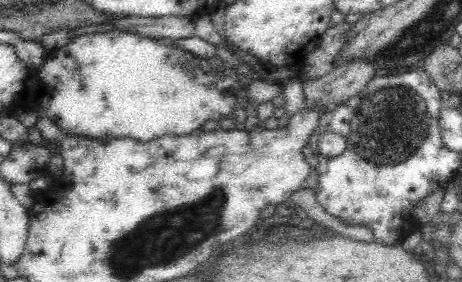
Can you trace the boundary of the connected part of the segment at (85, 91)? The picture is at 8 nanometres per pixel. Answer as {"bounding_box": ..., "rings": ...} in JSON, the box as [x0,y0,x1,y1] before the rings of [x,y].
{"bounding_box":[36,30,247,143],"rings":[[[112,30],[87,34],[62,46],[54,53],[52,61],[42,63],[38,69],[43,87],[48,87],[48,97],[42,97],[40,103],[50,105],[38,105],[36,114],[48,118],[64,134],[74,136],[74,139],[107,142],[130,138],[146,143],[163,135],[188,135],[200,129],[209,119],[220,121],[234,118],[235,109],[238,106],[245,109],[247,104],[247,86],[239,82],[242,76],[218,56],[202,59],[180,46],[168,46],[154,38]]]}

